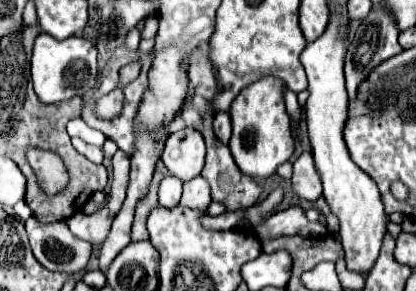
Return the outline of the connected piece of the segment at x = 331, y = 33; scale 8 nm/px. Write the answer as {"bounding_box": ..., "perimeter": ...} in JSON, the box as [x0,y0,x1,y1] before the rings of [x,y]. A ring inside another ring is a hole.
{"bounding_box":[301,16,387,274],"perimeter":[[[331,16],[327,30],[301,52],[301,64],[305,66],[309,78],[309,98],[305,104],[307,126],[311,138],[311,150],[315,166],[323,180],[323,196],[329,204],[329,210],[339,218],[339,240],[345,250],[347,268],[367,274],[375,258],[379,256],[381,240],[387,232],[387,214],[379,196],[379,188],[367,174],[353,166],[347,146],[343,142],[343,122],[347,120],[347,90],[343,78],[343,58],[347,52],[347,40],[339,36],[341,18]]]}

